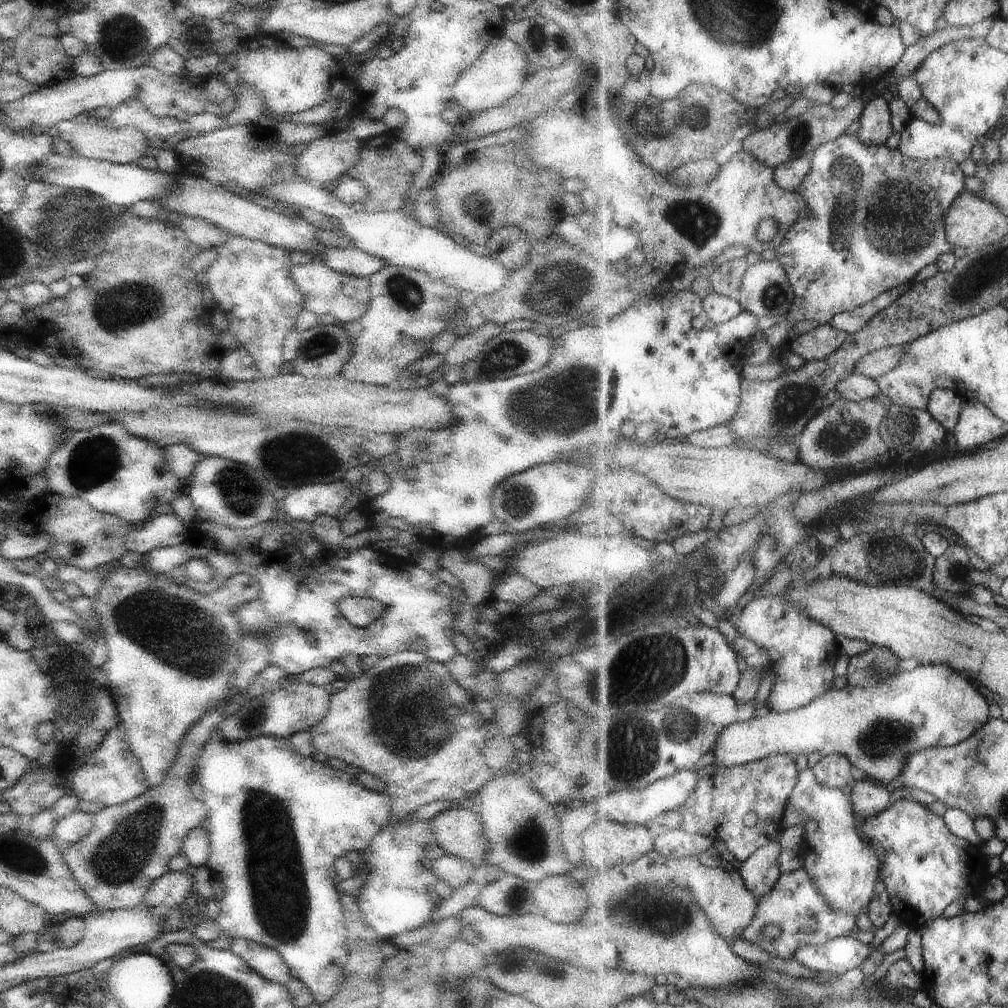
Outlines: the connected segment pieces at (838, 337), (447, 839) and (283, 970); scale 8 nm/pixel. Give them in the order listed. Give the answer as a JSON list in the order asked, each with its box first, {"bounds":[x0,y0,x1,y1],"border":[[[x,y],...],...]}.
[{"bounds":[789,323,850,362],"border":[[[832,323],[819,325],[812,331],[796,335],[789,343],[796,354],[808,362],[831,357],[844,346],[850,334],[836,328]]]},{"bounds":[431,805,489,868],"border":[[[455,805],[432,818],[431,825],[438,846],[446,850],[446,854],[463,858],[476,868],[489,857],[489,838],[476,809]]]},{"bounds":[231,938,292,987],"border":[[[243,938],[231,940],[231,949],[260,976],[285,987],[292,980],[289,968],[276,950]]]}]

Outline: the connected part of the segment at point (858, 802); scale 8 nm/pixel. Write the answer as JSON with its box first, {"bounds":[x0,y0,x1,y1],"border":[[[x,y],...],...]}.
{"bounds":[849,778,892,818],"border":[[[865,778],[854,783],[849,789],[850,799],[858,818],[866,818],[880,814],[892,805],[892,794],[886,785],[872,778]]]}

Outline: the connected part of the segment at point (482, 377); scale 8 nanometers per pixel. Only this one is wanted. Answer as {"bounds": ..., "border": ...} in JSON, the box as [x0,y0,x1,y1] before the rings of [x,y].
{"bounds":[461,329,553,381],"border":[[[532,329],[502,331],[498,336],[486,342],[482,352],[476,358],[462,366],[461,380],[489,381],[537,371],[549,361],[552,345],[553,337],[550,334],[536,334]]]}

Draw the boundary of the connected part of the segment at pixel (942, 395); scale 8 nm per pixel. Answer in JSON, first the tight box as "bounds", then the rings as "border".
{"bounds":[929,388,964,432],"border":[[[939,388],[932,393],[929,411],[954,432],[961,419],[964,398],[960,392],[952,389]]]}

